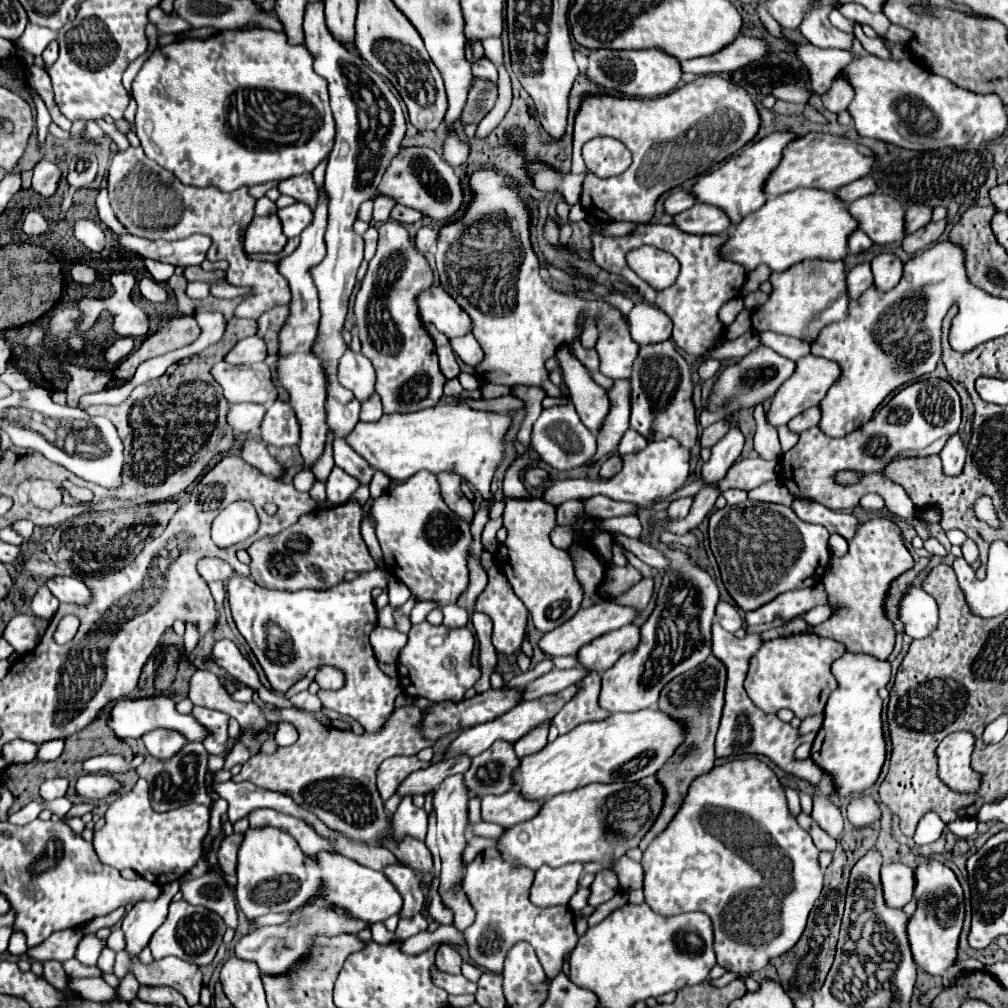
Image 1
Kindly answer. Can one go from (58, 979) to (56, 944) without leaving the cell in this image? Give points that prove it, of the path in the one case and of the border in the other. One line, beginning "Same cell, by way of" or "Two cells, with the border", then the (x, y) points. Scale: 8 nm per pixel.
Two cells, with the border (43, 963), (52, 960), (62, 963)

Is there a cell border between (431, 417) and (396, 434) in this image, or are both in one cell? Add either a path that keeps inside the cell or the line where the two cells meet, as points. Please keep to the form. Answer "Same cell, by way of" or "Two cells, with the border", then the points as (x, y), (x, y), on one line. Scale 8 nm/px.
Same cell, by way of (413, 430)

